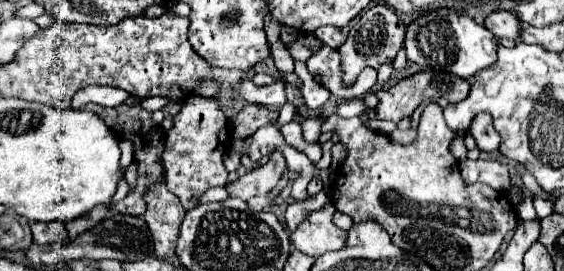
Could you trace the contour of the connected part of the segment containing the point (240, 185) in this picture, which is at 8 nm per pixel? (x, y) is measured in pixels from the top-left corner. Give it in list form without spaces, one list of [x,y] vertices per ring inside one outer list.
[[[276,149],[276,151],[270,153],[270,159],[268,159],[266,165],[262,165],[258,169],[252,169],[246,175],[242,175],[240,179],[228,183],[230,195],[238,197],[242,201],[248,201],[254,195],[270,193],[276,187],[276,183],[280,181],[284,171],[286,171],[284,155],[282,155],[282,151]]]

